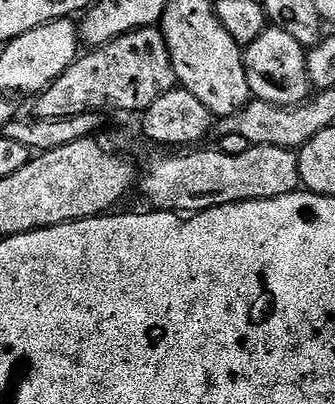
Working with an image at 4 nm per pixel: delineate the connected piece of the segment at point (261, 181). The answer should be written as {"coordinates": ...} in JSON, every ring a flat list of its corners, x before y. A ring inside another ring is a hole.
{"coordinates":[[256,144,251,145,249,150,245,150,245,154,225,154,218,150,199,151,203,150,188,151,191,152,188,156,163,156,148,166,144,176,142,173,143,196,151,203,148,205,152,209,179,214,194,214,226,204,240,204,250,200,272,200,281,198,290,192,300,191,298,151,281,146,257,146]]}

